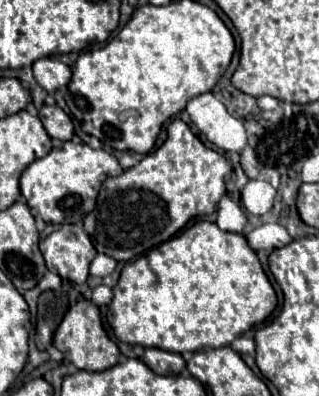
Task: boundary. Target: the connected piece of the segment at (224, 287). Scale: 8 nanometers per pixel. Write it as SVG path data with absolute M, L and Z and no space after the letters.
M197 221L193 223L191 227L187 227L185 231L181 231L179 235L175 235L173 239L161 243L159 247L154 247L147 253L143 254L143 257L127 263L121 271L121 277L119 277L119 283L115 285L113 289L113 301L109 303L109 309L107 309L107 323L111 325L115 337L123 343L129 343L129 345L143 345L143 347L157 347L157 349L163 349L163 351L173 351L173 353L187 353L187 351L201 351L201 349L207 349L207 347L223 347L223 345L231 345L233 339L237 339L239 335L243 335L245 331L249 331L253 325L264 322L275 309L277 305L277 297L275 297L275 289L271 287L255 251L247 245L245 237L239 235L239 233L225 233L221 231L215 223L209 223L209 221Z

